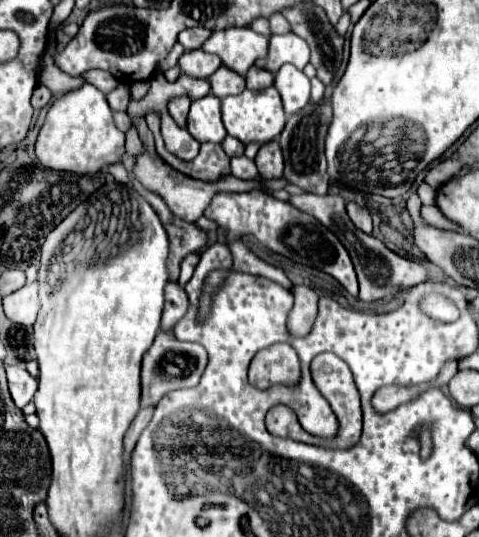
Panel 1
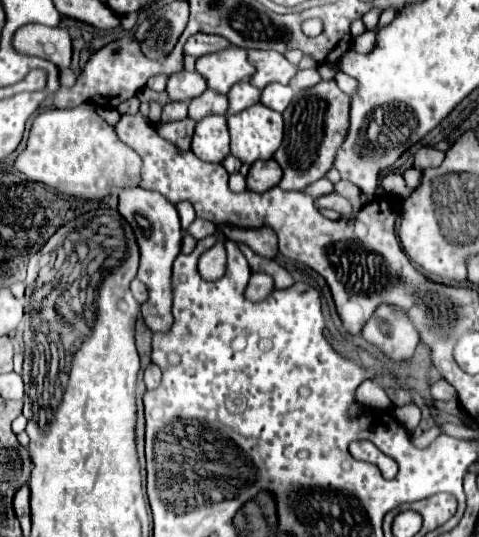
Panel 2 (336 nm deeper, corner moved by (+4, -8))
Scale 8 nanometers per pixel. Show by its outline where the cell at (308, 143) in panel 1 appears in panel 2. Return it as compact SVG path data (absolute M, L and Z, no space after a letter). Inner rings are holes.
M321 81L319 85L317 89L309 89L309 95L293 99L291 105L283 111L285 137L273 157L283 169L283 179L279 183L283 191L293 191L293 189L301 191L307 185L315 183L317 179L325 177L325 173L333 167L335 155L347 137L349 107L351 107L349 95L337 89L335 81Z

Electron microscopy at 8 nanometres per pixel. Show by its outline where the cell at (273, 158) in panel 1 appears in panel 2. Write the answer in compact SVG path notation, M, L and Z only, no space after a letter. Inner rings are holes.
M269 159L269 161L257 161L251 165L249 175L247 175L247 189L255 193L263 193L271 187L275 187L281 181L281 169L279 165Z

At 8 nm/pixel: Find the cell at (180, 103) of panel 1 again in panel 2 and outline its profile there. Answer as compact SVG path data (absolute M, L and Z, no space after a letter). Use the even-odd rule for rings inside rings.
M183 119L183 121L171 121L171 123L157 125L157 133L163 135L163 139L173 143L181 151L189 151L191 149L193 129L195 129L195 121L193 119Z

